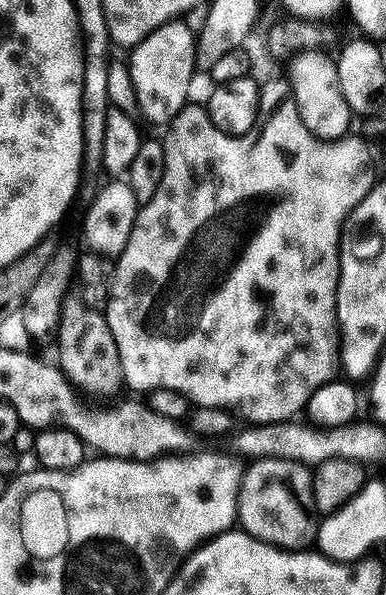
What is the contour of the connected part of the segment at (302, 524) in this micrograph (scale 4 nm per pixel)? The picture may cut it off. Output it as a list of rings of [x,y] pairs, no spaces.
[[[288,459],[252,461],[243,472],[238,492],[240,529],[251,537],[284,551],[308,549],[318,537],[318,519],[312,498],[312,471],[308,465]]]

